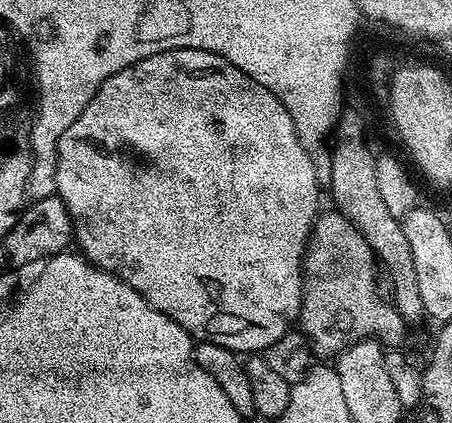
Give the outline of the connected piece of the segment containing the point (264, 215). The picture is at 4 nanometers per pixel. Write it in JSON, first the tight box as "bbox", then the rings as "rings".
{"bbox":[55,47,319,353],"rings":[[[180,47],[174,51],[155,53],[151,57],[143,57],[143,61],[135,61],[135,65],[131,65],[119,73],[107,77],[107,81],[103,81],[103,85],[99,85],[99,89],[93,100],[87,105],[87,109],[83,109],[83,113],[79,113],[79,117],[75,117],[75,121],[71,121],[71,125],[67,125],[67,129],[57,138],[57,190],[55,194],[57,198],[63,201],[63,205],[73,222],[76,250],[93,266],[100,267],[101,270],[109,272],[117,279],[122,279],[131,289],[138,291],[150,305],[159,309],[159,313],[171,317],[171,321],[175,321],[179,325],[183,325],[183,329],[189,332],[194,340],[223,345],[238,353],[244,353],[244,351],[249,351],[245,353],[264,353],[275,341],[279,341],[279,337],[286,335],[298,322],[301,313],[301,257],[307,236],[313,229],[313,220],[319,214],[317,186],[319,186],[319,180],[317,170],[313,165],[310,148],[304,147],[299,141],[299,137],[295,133],[295,125],[291,121],[291,113],[287,113],[287,109],[279,101],[279,97],[275,97],[275,93],[260,87],[254,79],[247,77],[247,73],[243,73],[235,65],[231,65],[231,61],[203,49]]]}

